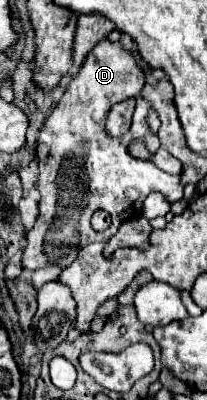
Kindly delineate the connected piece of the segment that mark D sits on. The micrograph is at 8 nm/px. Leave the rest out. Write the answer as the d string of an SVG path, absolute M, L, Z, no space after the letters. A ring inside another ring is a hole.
M101 40L87 56L79 72L71 78L63 98L55 104L53 112L45 120L39 140L39 180L37 190L41 192L39 216L35 226L27 232L27 246L23 252L23 266L27 270L45 268L57 264L59 268L69 266L79 248L91 242L107 242L119 226L141 214L145 198L157 190L167 196L169 202L183 198L181 178L159 170L151 160L137 160L127 152L127 146L135 138L143 138L151 154L159 150L159 138L151 134L147 116L151 104L139 94L145 84L145 74L133 60L133 56L123 50L119 42ZM137 96L135 120L131 130L123 136L109 136L105 130L105 118L115 102ZM69 154L85 156L83 164L65 164ZM97 210L109 210L113 222L107 230L95 232L91 228L91 216Z

